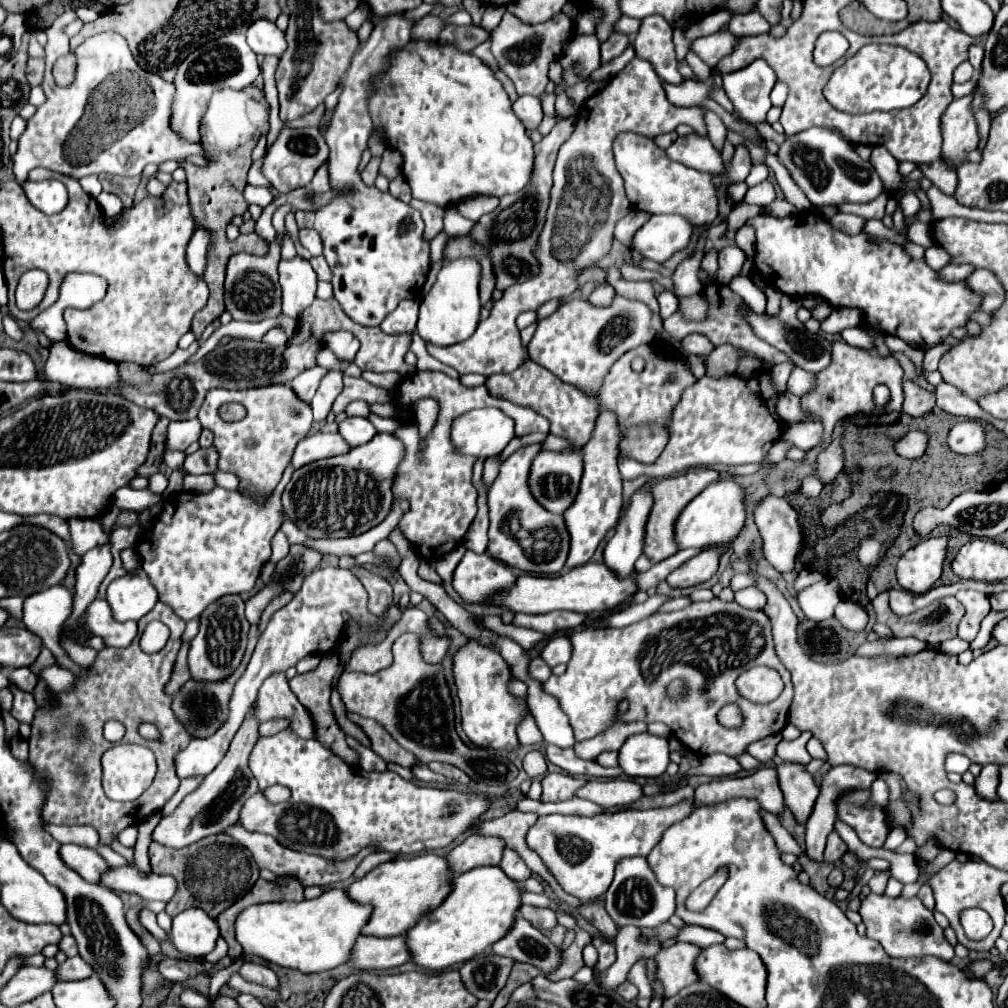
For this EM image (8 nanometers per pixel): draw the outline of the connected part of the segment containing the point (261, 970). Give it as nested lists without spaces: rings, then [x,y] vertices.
[[[245,960],[239,970],[241,970],[241,976],[243,976],[245,980],[249,980],[249,982],[265,984],[265,986],[269,986],[269,988],[277,988],[277,984],[279,984],[275,972],[273,972],[269,966],[265,966],[265,964],[257,964],[257,962]]]

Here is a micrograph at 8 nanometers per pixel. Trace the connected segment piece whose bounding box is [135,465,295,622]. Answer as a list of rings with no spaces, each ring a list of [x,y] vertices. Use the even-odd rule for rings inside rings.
[[[289,465],[271,496],[259,504],[249,496],[239,492],[229,492],[225,488],[215,488],[205,494],[195,492],[179,492],[165,500],[163,512],[155,518],[153,526],[141,534],[137,542],[137,554],[141,556],[141,568],[153,580],[153,586],[159,592],[159,600],[173,608],[173,612],[183,620],[197,618],[207,604],[217,600],[217,596],[225,594],[245,594],[255,586],[255,580],[263,568],[263,564],[271,556],[271,538],[279,530],[283,522],[281,510],[281,492],[291,480],[295,468]]]

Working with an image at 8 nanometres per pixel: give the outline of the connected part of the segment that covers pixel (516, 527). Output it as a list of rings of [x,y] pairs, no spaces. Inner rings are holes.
[[[529,444],[515,450],[501,466],[499,478],[489,488],[489,546],[487,554],[505,562],[511,568],[533,574],[559,574],[569,554],[569,532],[561,514],[553,514],[533,498],[529,490],[529,470],[533,458],[541,452],[541,444]],[[541,530],[541,550],[525,550],[521,546],[521,532]]]

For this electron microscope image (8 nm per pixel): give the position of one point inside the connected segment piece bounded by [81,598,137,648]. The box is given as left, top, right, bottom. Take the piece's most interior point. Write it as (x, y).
(99, 619)

